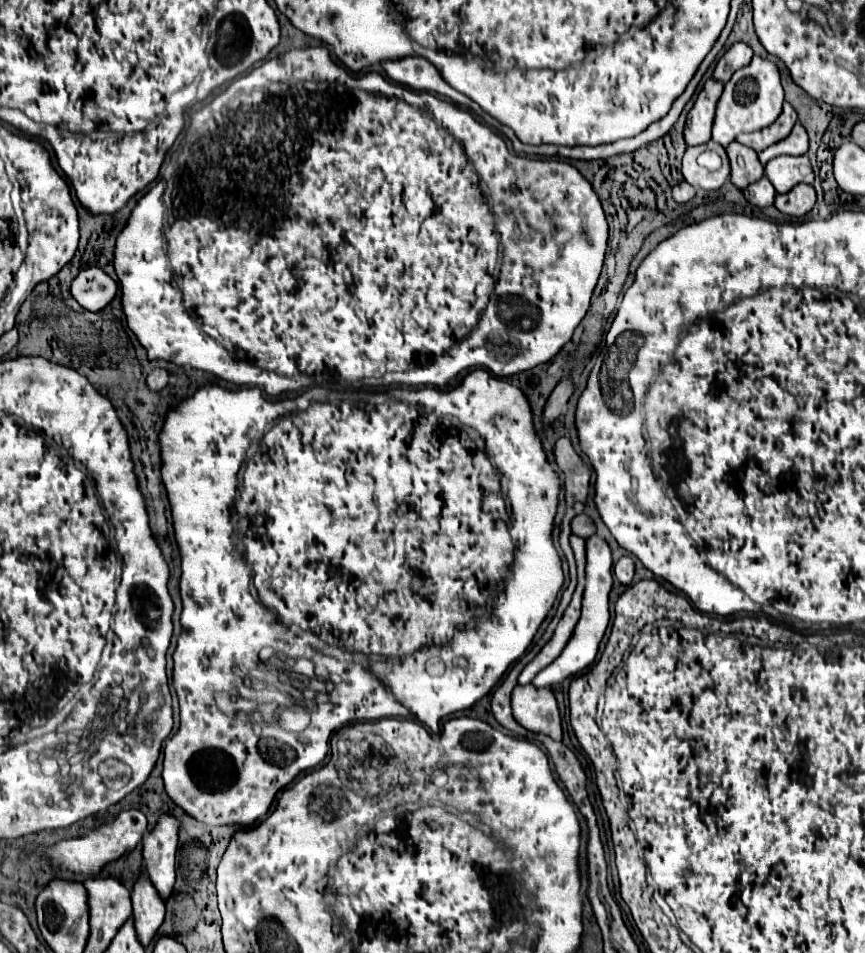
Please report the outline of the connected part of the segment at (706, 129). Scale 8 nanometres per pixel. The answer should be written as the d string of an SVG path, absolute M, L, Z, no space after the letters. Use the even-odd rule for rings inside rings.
M710 78L700 90L694 102L694 108L688 112L688 124L684 128L684 138L688 146L706 144L712 138L712 124L716 116L716 104L722 96L722 88L724 88L724 82Z

